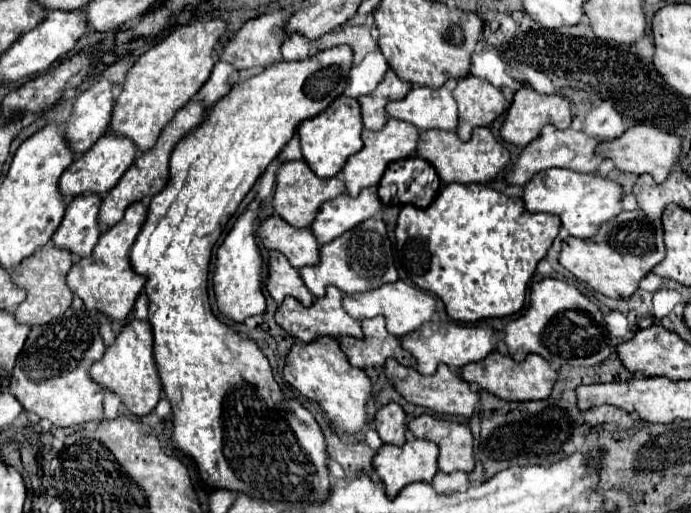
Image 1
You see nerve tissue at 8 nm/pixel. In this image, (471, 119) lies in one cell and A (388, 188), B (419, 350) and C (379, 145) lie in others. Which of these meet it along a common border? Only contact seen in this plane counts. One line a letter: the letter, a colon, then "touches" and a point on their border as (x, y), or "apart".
A: apart
B: apart
C: apart

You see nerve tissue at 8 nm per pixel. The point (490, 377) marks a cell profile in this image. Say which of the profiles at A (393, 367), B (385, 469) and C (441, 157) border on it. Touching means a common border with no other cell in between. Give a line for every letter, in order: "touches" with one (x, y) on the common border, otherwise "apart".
A: touches (465, 379)
B: apart
C: apart

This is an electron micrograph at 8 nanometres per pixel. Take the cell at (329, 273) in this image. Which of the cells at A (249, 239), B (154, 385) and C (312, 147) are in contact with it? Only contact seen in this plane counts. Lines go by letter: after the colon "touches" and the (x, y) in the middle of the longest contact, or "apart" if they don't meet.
A: apart
B: apart
C: apart

